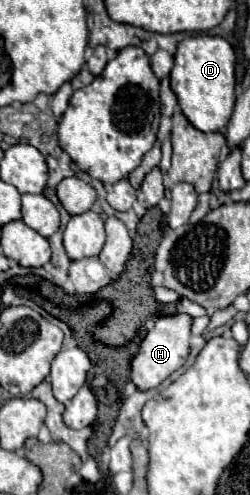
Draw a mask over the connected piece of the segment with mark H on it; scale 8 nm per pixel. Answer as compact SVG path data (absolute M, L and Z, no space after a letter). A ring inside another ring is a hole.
M171 314L171 316L161 316L155 322L155 328L151 328L145 336L145 340L139 344L139 352L131 362L131 380L139 390L149 390L157 388L165 378L169 378L175 370L179 370L189 352L189 340L191 340L191 324L193 318L189 314Z

